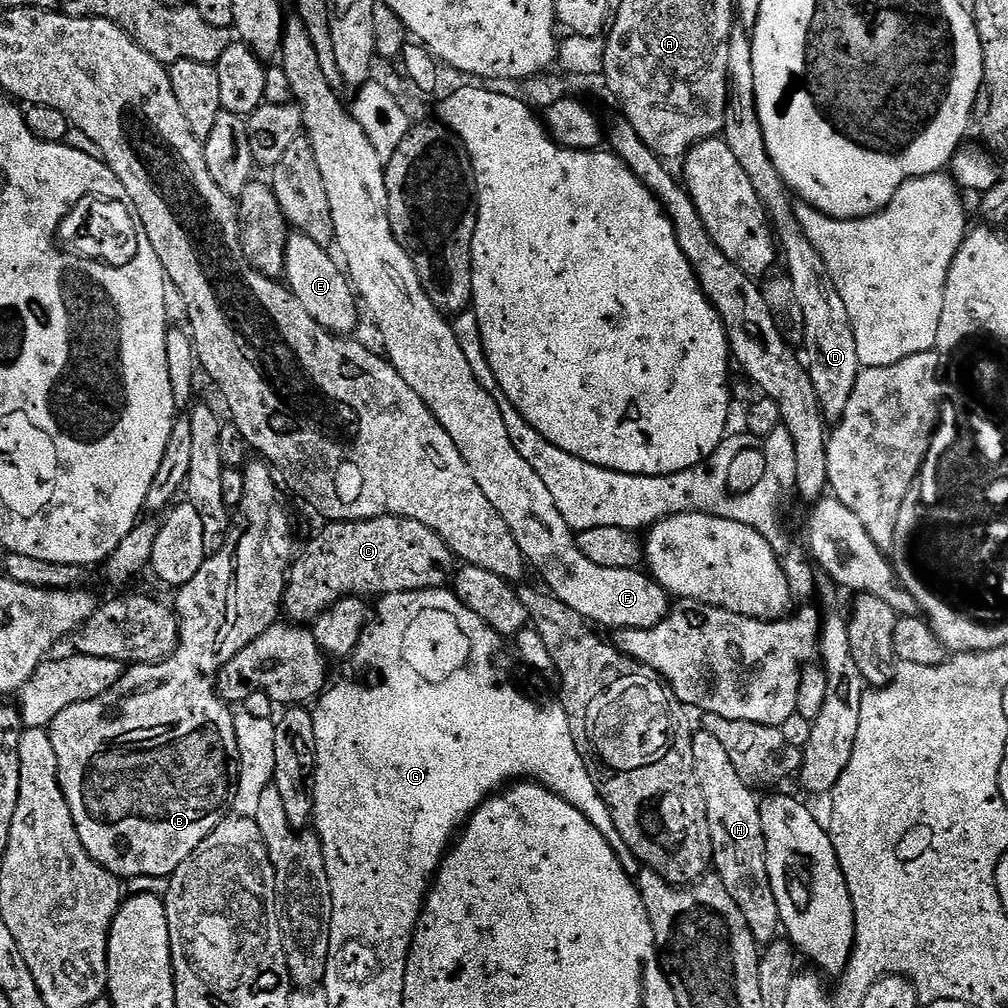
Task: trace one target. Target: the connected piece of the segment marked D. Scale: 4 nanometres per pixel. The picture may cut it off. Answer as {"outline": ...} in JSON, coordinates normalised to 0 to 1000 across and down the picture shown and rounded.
{"outline":[[[734,30],[727,31],[724,42],[723,64],[721,65],[721,113],[718,118],[718,129],[716,138],[728,152],[728,157],[736,164],[744,183],[749,191],[752,192],[753,199],[762,212],[763,221],[767,224],[767,231],[771,237],[771,243],[775,250],[777,259],[780,258],[782,270],[780,276],[785,280],[786,297],[796,308],[798,316],[798,339],[796,342],[797,352],[800,354],[800,364],[804,371],[804,379],[808,379],[808,387],[812,391],[813,406],[818,418],[827,423],[839,411],[839,399],[843,399],[843,391],[847,391],[847,379],[851,375],[854,361],[851,355],[850,340],[847,333],[847,324],[844,322],[843,313],[840,312],[838,301],[835,300],[835,292],[831,292],[831,284],[827,284],[827,278],[823,275],[823,270],[819,262],[815,260],[814,254],[804,238],[796,230],[796,224],[792,223],[788,213],[788,198],[781,183],[772,173],[771,166],[760,149],[759,134],[756,132],[755,118],[751,111],[751,93],[748,90],[748,54],[746,53],[746,37],[734,33]]]}

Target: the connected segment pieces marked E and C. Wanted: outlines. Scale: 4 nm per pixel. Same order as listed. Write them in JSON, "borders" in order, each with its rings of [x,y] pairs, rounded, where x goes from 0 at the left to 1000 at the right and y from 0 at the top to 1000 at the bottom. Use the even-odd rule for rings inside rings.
{"borders":[[[[289,231],[283,248],[283,279],[290,291],[304,304],[304,312],[312,315],[324,329],[332,329],[334,333],[348,334],[357,317],[358,307],[355,295],[338,263],[319,245],[306,234]],[[353,302],[354,306],[353,307]]],[[[376,512],[370,516],[338,516],[336,518],[326,519],[325,524],[321,524],[306,541],[302,544],[302,549],[293,553],[292,559],[289,561],[284,582],[282,584],[282,599],[284,600],[284,611],[289,618],[295,621],[309,620],[313,615],[321,608],[325,603],[329,603],[337,595],[343,594],[344,591],[355,591],[358,593],[366,593],[365,591],[373,591],[372,593],[380,593],[387,589],[395,589],[396,587],[418,587],[424,583],[441,582],[449,574],[450,568],[454,563],[453,553],[449,552],[448,544],[435,529],[427,526],[427,522],[419,522],[419,518],[411,518],[402,512]]]]}

